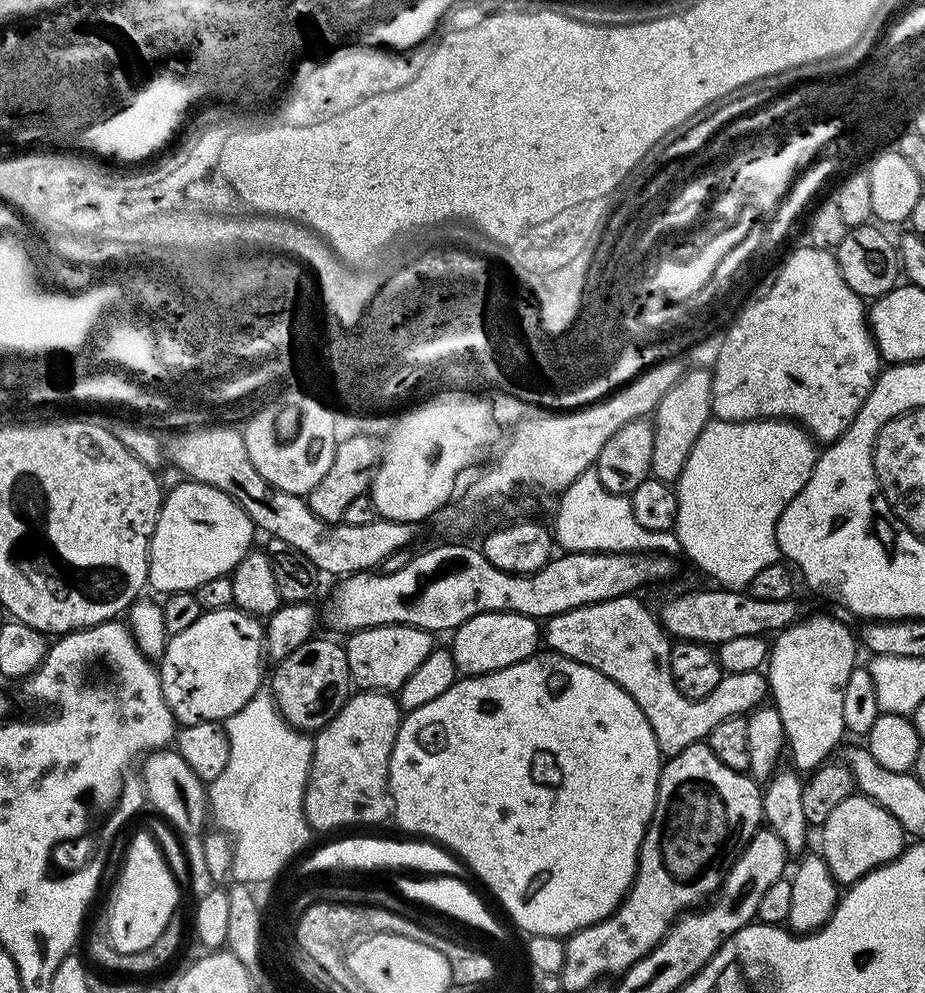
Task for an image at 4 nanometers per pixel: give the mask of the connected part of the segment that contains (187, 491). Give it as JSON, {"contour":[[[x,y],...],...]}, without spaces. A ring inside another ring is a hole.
{"contour":[[[183,483],[167,489],[148,551],[148,582],[160,594],[190,592],[210,578],[231,574],[253,547],[254,525],[238,502],[209,484]]]}

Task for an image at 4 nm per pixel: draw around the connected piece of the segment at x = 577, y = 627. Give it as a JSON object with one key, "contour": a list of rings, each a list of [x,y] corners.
{"contour":[[[636,594],[619,596],[590,606],[575,608],[557,616],[550,616],[542,628],[543,643],[559,656],[565,656],[574,662],[582,662],[598,670],[598,674],[610,678],[610,682],[622,686],[622,690],[626,690],[626,694],[630,694],[630,698],[638,702],[638,710],[646,714],[646,722],[650,722],[654,730],[654,738],[658,742],[661,753],[668,758],[677,756],[682,750],[686,750],[686,746],[707,741],[708,735],[719,723],[751,714],[765,703],[764,695],[769,695],[770,689],[767,679],[760,672],[726,674],[718,682],[718,690],[714,690],[714,694],[701,700],[691,700],[683,696],[678,686],[674,686],[674,678],[668,669],[670,637],[660,624],[659,615],[655,611],[651,612],[639,600],[640,598]]]}

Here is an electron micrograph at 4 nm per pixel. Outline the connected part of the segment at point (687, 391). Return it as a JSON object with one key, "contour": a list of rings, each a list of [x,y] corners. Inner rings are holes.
{"contour":[[[689,367],[684,376],[678,378],[678,382],[670,386],[670,390],[666,390],[660,405],[656,407],[652,424],[654,446],[651,475],[662,482],[675,485],[686,466],[686,458],[690,458],[690,450],[694,450],[694,442],[698,442],[698,434],[702,434],[711,419],[712,373],[707,368]]]}

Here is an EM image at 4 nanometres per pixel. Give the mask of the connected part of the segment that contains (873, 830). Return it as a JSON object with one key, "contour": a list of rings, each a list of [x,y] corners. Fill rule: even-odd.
{"contour":[[[853,794],[846,798],[846,802],[840,803],[831,812],[830,818],[826,818],[819,832],[819,851],[840,886],[851,886],[874,869],[896,860],[906,847],[906,833],[898,818],[862,794]]]}

